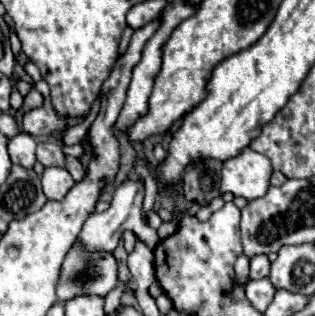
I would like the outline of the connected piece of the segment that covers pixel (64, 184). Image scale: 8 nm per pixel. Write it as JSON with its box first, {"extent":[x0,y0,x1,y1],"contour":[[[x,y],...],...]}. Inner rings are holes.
{"extent":[42,166,74,200],"contour":[[[58,166],[44,168],[42,188],[44,188],[44,194],[48,200],[62,200],[62,196],[66,196],[66,192],[72,186],[74,186],[74,180],[66,168],[58,168]]]}

